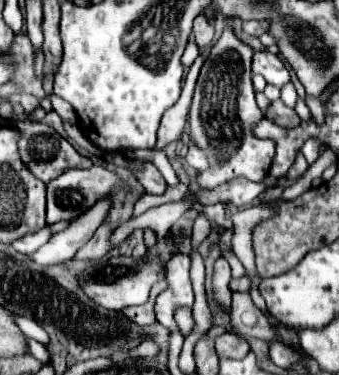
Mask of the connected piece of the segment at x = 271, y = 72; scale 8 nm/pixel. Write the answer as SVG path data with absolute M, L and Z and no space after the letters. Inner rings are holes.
M259 50L253 54L253 74L261 74L269 84L285 86L289 82L289 70L277 54Z

